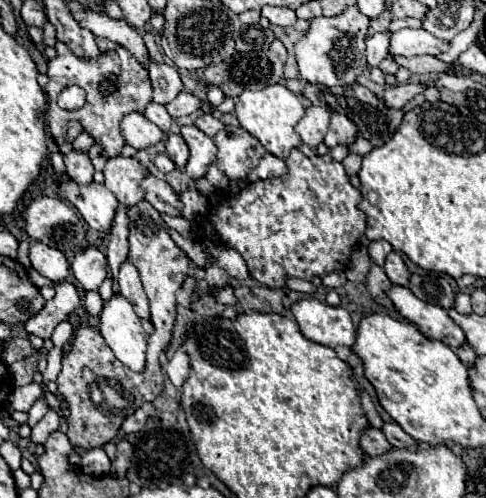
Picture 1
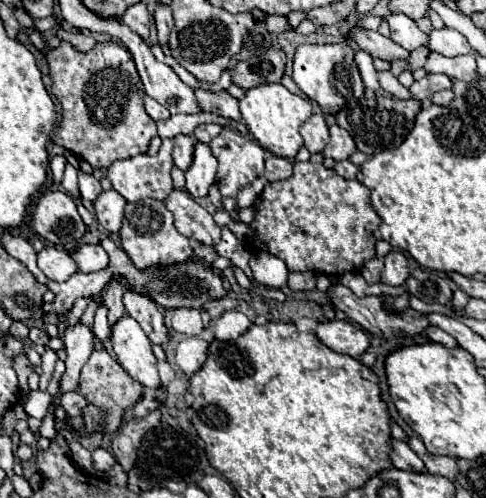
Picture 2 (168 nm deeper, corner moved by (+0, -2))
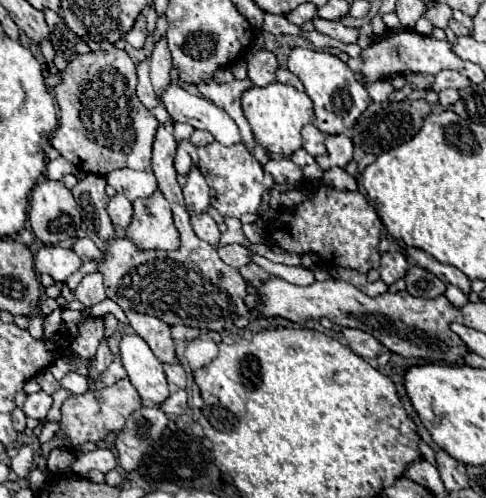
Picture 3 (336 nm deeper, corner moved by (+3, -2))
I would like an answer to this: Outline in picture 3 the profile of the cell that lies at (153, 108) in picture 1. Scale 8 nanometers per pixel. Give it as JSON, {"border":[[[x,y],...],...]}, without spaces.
{"border":[[[146,60],[138,64],[138,88],[136,88],[136,92],[138,92],[140,102],[148,110],[152,110],[152,108],[156,108],[160,104],[160,100],[158,100],[154,88],[152,88],[152,84],[150,84],[150,78],[148,78],[148,62]]]}

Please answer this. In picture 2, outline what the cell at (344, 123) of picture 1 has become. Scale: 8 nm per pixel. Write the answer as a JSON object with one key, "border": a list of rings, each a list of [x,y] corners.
{"border":[[[337,124],[329,126],[329,134],[331,134],[331,145],[327,144],[322,152],[323,156],[333,158],[335,162],[347,160],[355,152],[355,142],[353,142],[351,134],[347,130],[339,128]]]}

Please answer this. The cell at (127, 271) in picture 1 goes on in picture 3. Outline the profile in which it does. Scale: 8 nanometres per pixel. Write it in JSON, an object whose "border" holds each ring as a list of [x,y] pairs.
{"border":[[[128,310],[128,324],[134,328],[134,332],[138,336],[142,336],[146,340],[146,344],[152,348],[154,356],[168,364],[168,362],[176,362],[176,354],[174,354],[174,342],[170,336],[170,326],[166,322],[162,322],[156,316],[148,316],[148,314],[140,314],[136,310]]]}

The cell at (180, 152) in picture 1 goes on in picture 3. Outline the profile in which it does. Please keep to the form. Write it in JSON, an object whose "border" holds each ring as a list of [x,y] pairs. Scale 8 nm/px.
{"border":[[[180,140],[178,148],[176,148],[176,156],[174,156],[174,168],[178,174],[186,176],[188,170],[198,162],[198,154],[196,154],[196,146],[190,144],[188,140]]]}

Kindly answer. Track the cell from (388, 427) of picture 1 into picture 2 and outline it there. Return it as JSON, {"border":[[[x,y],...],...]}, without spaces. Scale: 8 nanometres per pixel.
{"border":[[[411,436],[409,438],[409,446],[419,454],[419,458],[425,462],[429,474],[437,474],[437,476],[445,476],[449,478],[451,482],[457,480],[459,476],[459,470],[457,470],[457,460],[451,458],[451,456],[435,456],[435,454],[429,454],[423,440],[417,438],[417,436]]]}

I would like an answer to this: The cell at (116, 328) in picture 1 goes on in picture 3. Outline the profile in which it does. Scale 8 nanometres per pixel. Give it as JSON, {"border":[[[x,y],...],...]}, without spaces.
{"border":[[[132,332],[122,336],[120,358],[142,402],[158,406],[168,398],[168,384],[162,362],[152,354],[150,346],[138,334]]]}

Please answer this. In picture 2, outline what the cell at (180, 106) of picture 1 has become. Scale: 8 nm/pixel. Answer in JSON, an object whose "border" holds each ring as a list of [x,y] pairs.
{"border":[[[197,88],[195,90],[195,96],[197,96],[197,102],[201,104],[201,108],[205,112],[215,112],[219,116],[227,116],[227,118],[233,118],[233,120],[241,120],[239,102],[227,90],[211,92],[211,90]]]}

